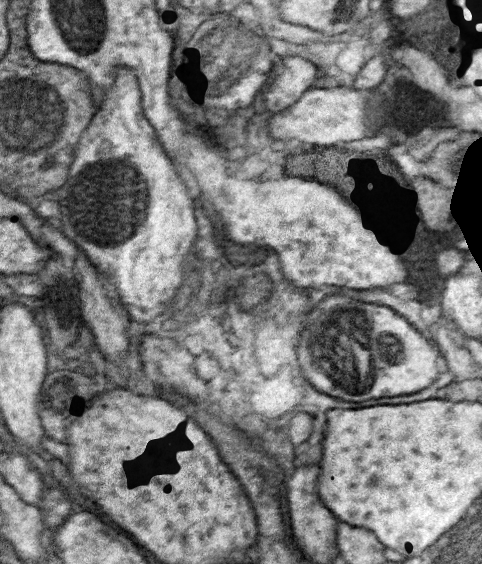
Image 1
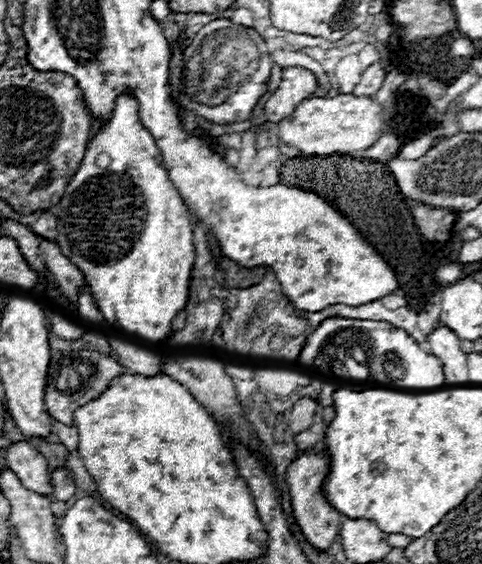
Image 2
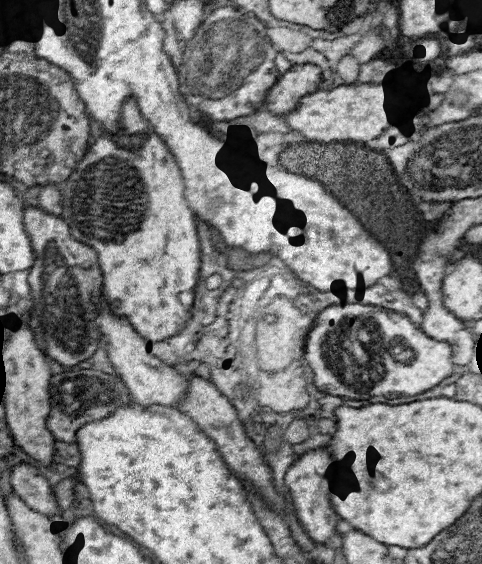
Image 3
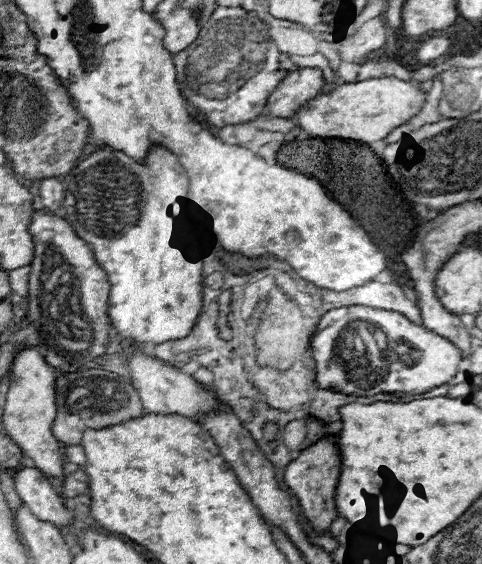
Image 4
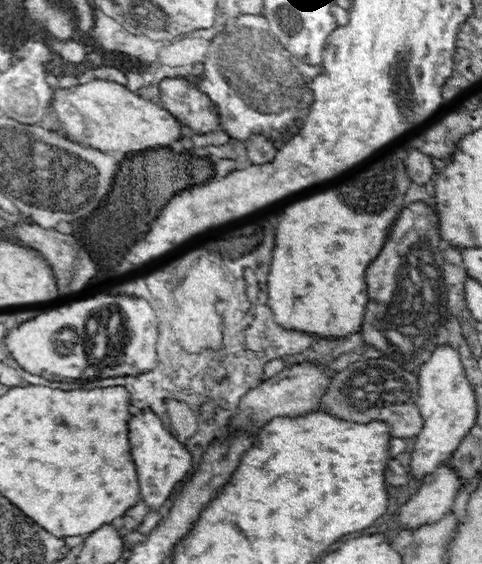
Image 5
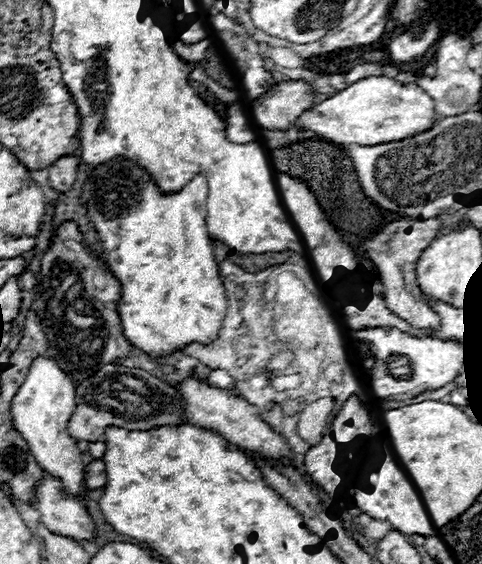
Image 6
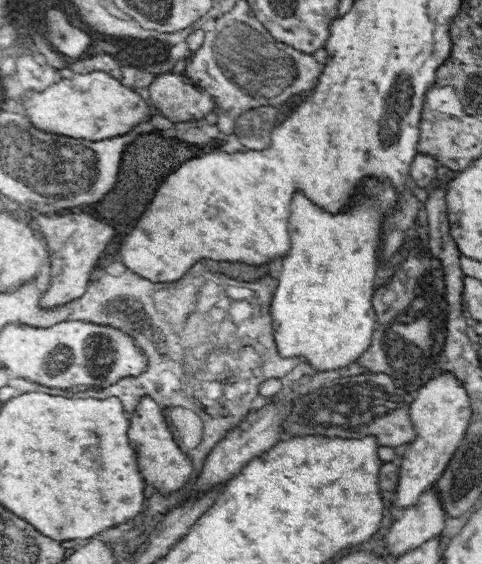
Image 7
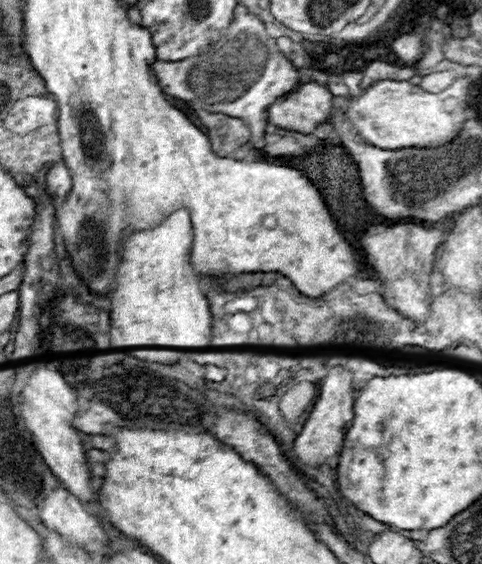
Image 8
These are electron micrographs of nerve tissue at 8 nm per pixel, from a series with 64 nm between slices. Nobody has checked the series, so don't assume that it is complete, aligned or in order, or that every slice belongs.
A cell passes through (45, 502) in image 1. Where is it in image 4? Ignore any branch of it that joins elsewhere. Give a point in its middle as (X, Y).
(75, 485)

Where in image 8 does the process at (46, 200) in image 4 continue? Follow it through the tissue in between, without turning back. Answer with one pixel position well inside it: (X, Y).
(60, 179)

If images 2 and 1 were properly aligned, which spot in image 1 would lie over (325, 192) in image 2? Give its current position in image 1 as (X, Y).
(327, 180)

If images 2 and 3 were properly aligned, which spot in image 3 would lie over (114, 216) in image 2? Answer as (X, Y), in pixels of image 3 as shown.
(117, 200)

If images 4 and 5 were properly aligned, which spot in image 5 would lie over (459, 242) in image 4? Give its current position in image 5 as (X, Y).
(28, 257)

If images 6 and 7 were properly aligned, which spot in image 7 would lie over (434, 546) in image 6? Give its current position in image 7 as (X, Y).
(58, 552)

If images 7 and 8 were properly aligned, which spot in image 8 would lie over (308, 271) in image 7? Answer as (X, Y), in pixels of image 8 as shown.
(173, 277)

